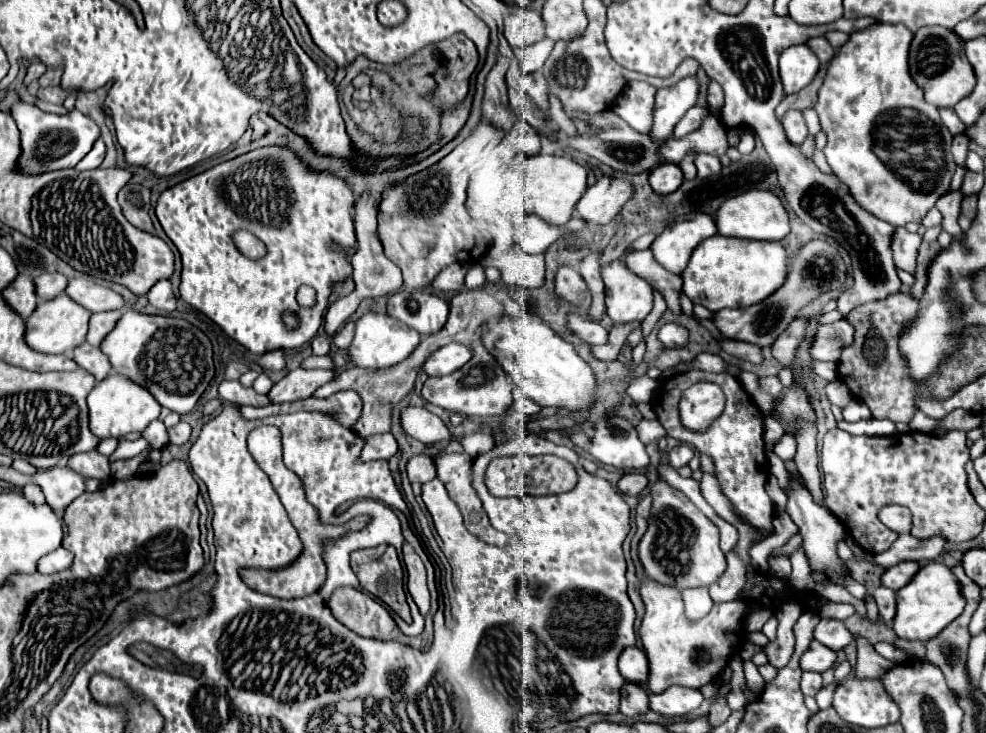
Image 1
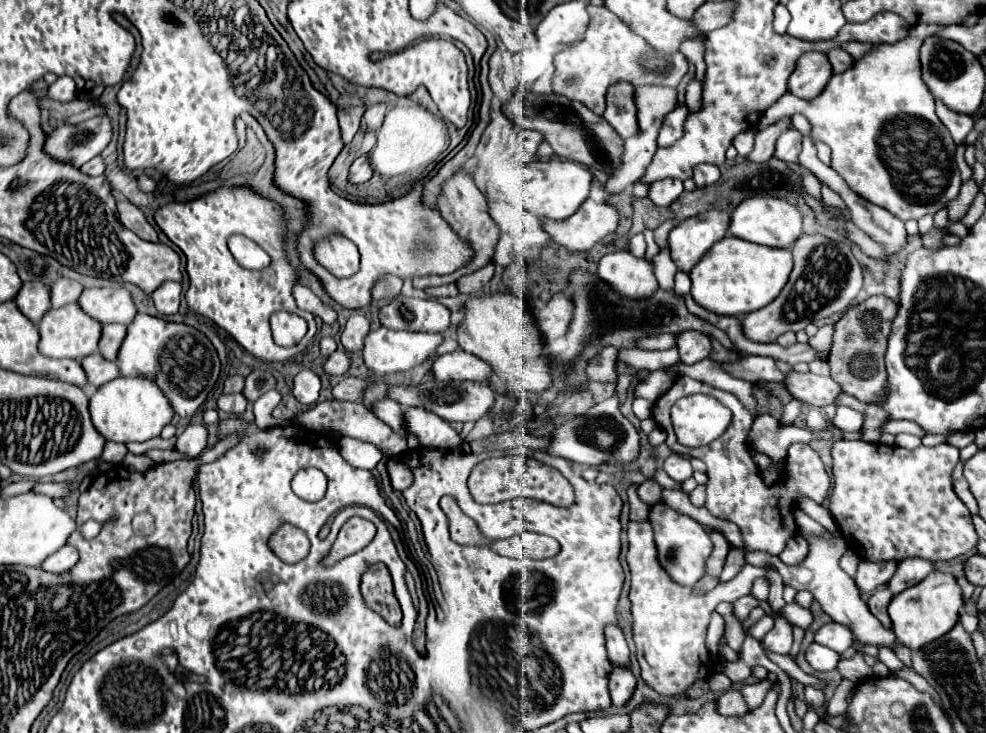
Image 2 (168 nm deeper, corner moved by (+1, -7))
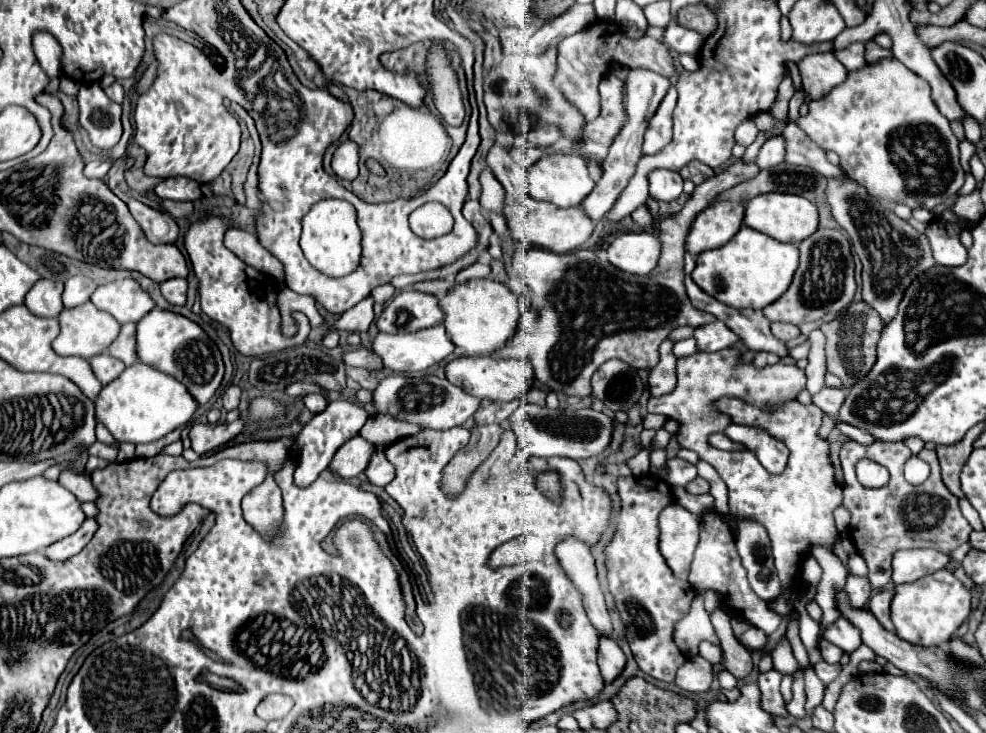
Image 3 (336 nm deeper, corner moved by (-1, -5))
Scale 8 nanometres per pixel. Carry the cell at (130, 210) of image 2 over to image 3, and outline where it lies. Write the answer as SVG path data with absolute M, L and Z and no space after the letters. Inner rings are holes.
M129 200L129 212L145 232L147 240L153 244L173 244L179 236L177 222L167 214L159 212L139 200Z

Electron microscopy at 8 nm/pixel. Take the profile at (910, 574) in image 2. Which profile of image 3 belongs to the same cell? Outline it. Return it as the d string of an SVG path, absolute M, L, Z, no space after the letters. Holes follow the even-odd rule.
M931 548L923 550L899 550L893 556L893 582L915 582L931 572L937 572L949 564L949 556Z

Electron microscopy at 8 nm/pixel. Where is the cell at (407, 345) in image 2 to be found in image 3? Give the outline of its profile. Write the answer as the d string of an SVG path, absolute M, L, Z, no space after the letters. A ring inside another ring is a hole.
M439 324L435 328L419 330L415 334L383 334L383 332L379 332L373 342L373 352L377 352L383 358L385 368L389 368L393 372L419 372L433 364L439 364L449 354L453 354L455 344L447 338L445 326Z

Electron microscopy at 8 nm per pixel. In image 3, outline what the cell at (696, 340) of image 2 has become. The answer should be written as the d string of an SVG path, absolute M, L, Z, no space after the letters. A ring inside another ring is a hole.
M715 320L711 324L695 328L695 340L697 340L699 350L717 352L723 348L731 348L739 340L739 336L727 326L723 326L723 322Z

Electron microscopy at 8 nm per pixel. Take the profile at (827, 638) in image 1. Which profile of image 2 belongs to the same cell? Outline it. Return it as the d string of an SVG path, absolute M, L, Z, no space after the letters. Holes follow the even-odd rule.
M829 622L829 624L823 624L815 632L815 642L835 650L837 654L843 654L851 646L853 634L851 634L851 630L847 626L837 624L837 622Z

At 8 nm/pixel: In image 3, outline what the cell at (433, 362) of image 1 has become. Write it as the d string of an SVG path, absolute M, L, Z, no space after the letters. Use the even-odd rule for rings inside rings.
M477 356L477 358L455 358L445 366L447 380L459 388L463 388L467 394L481 398L481 400L493 400L493 402L511 402L515 398L525 396L525 392L533 386L535 374L529 360L503 360L503 358L491 358L491 356Z

